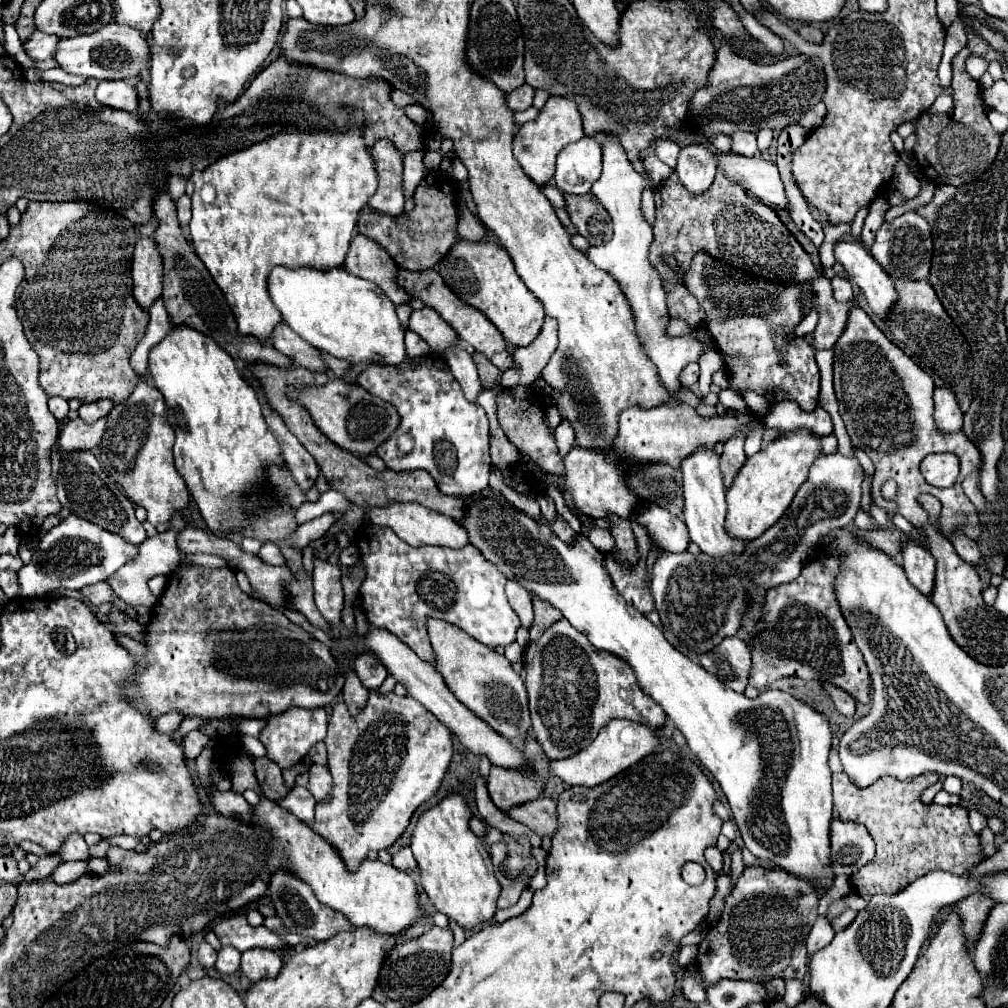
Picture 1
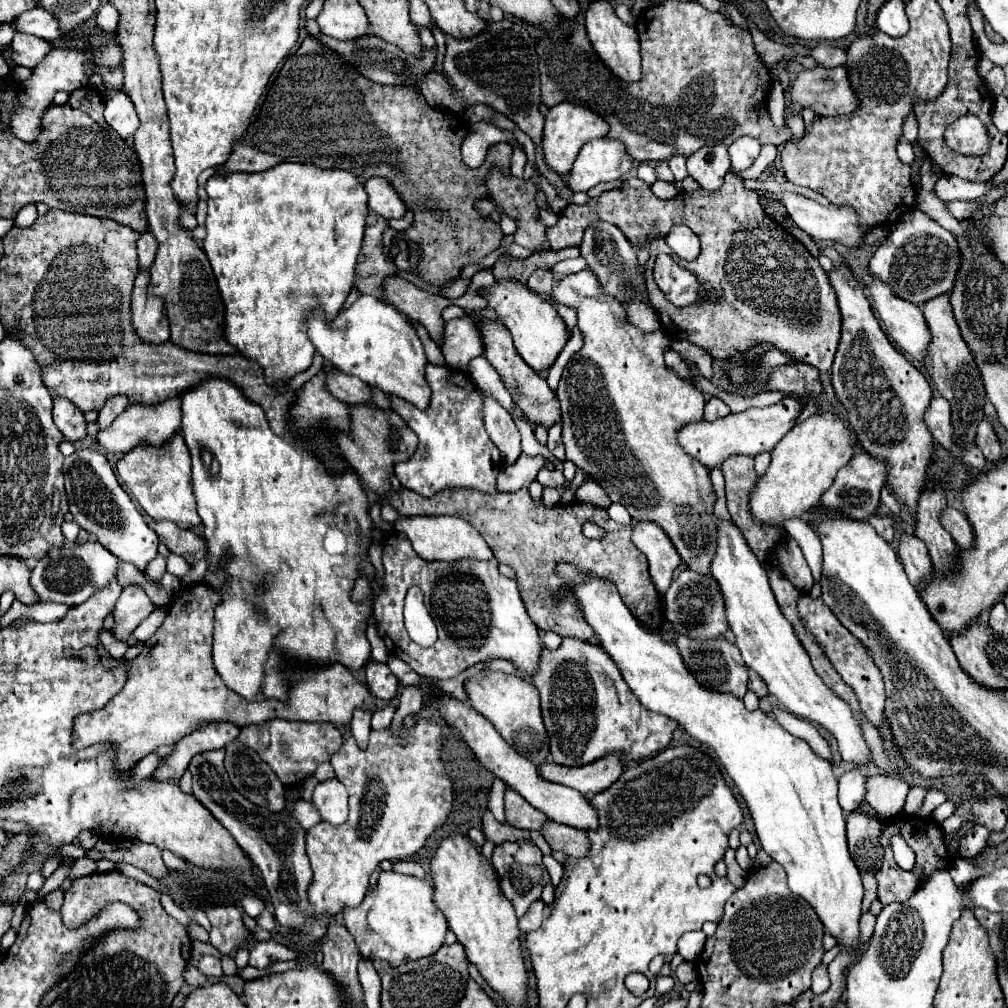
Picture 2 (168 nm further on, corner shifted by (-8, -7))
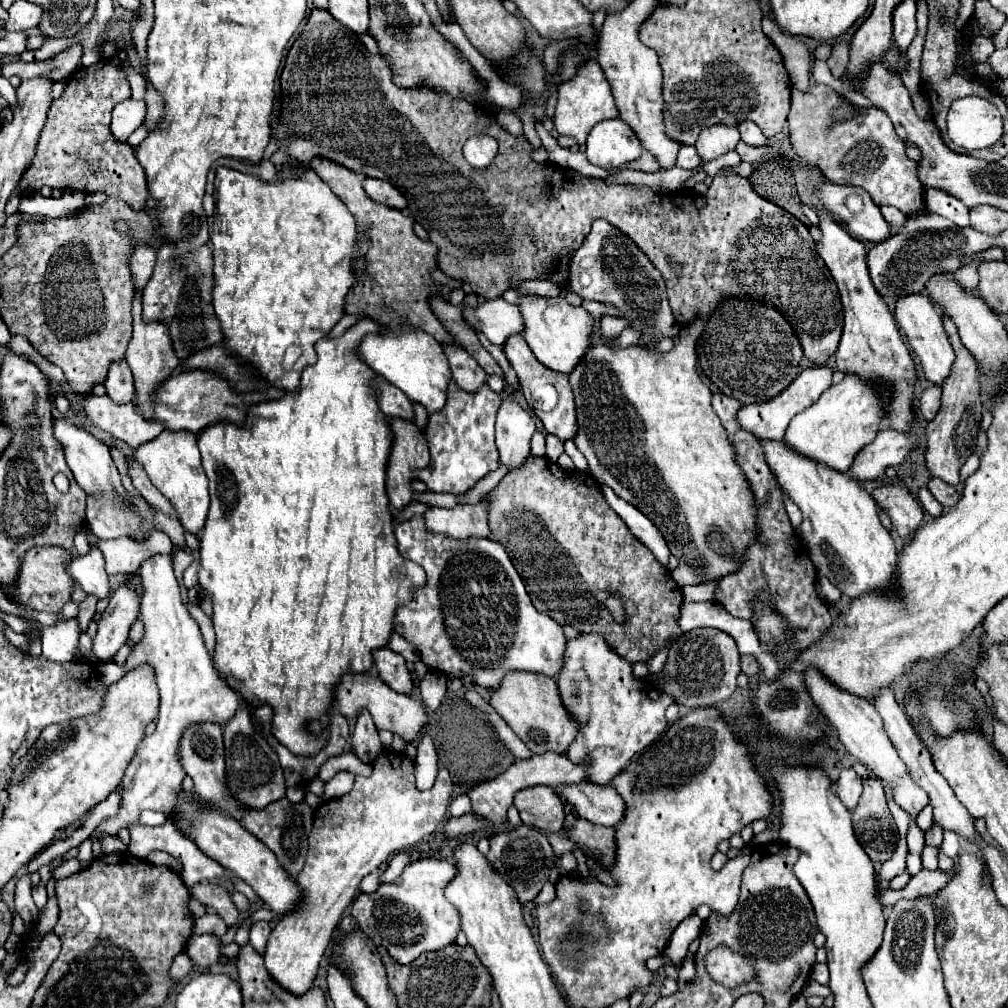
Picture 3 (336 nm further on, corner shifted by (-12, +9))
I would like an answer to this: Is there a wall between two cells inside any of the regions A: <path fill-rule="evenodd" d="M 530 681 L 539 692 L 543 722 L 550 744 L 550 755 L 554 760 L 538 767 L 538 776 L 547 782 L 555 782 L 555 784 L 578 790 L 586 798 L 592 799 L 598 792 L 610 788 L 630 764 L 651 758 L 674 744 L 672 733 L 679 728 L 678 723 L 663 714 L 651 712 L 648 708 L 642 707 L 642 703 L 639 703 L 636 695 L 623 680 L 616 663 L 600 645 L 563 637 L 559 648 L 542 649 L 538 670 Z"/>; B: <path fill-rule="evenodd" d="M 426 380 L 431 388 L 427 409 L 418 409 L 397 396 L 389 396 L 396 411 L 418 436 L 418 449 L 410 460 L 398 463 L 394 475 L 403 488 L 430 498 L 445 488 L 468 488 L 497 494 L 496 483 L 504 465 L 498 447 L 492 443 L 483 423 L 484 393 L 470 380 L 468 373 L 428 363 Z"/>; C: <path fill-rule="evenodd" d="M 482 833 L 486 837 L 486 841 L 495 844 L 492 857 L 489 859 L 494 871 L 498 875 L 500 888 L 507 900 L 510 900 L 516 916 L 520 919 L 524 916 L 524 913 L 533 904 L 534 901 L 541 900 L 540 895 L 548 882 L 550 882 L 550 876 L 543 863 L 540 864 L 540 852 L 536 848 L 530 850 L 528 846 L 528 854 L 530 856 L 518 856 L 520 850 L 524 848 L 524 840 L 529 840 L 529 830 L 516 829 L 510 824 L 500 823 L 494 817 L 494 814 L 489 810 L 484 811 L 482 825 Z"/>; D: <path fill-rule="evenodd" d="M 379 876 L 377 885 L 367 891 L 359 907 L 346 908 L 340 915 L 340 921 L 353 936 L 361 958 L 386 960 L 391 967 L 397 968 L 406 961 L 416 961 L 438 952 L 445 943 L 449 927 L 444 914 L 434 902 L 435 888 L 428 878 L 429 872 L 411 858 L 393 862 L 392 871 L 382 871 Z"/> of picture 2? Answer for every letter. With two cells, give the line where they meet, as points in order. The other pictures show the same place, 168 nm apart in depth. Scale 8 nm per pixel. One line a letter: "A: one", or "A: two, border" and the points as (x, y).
A: two, border (553, 762), (582, 765), (617, 752), (620, 759), (629, 765)
B: one
C: two, border (523, 841), (504, 841), (495, 846)
D: two, border (392, 871), (410, 875), (427, 878)

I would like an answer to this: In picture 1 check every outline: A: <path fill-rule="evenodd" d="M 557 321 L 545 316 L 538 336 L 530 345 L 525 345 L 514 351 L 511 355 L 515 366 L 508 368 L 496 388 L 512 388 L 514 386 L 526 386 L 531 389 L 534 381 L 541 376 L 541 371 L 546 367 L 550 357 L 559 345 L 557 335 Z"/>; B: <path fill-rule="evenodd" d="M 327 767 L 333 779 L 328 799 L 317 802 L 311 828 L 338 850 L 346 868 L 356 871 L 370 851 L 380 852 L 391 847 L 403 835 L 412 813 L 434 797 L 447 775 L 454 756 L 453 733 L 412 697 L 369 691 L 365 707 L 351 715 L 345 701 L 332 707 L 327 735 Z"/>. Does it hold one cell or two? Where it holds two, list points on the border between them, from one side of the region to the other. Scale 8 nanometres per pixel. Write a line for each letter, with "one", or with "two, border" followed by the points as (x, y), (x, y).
A: one
B: one

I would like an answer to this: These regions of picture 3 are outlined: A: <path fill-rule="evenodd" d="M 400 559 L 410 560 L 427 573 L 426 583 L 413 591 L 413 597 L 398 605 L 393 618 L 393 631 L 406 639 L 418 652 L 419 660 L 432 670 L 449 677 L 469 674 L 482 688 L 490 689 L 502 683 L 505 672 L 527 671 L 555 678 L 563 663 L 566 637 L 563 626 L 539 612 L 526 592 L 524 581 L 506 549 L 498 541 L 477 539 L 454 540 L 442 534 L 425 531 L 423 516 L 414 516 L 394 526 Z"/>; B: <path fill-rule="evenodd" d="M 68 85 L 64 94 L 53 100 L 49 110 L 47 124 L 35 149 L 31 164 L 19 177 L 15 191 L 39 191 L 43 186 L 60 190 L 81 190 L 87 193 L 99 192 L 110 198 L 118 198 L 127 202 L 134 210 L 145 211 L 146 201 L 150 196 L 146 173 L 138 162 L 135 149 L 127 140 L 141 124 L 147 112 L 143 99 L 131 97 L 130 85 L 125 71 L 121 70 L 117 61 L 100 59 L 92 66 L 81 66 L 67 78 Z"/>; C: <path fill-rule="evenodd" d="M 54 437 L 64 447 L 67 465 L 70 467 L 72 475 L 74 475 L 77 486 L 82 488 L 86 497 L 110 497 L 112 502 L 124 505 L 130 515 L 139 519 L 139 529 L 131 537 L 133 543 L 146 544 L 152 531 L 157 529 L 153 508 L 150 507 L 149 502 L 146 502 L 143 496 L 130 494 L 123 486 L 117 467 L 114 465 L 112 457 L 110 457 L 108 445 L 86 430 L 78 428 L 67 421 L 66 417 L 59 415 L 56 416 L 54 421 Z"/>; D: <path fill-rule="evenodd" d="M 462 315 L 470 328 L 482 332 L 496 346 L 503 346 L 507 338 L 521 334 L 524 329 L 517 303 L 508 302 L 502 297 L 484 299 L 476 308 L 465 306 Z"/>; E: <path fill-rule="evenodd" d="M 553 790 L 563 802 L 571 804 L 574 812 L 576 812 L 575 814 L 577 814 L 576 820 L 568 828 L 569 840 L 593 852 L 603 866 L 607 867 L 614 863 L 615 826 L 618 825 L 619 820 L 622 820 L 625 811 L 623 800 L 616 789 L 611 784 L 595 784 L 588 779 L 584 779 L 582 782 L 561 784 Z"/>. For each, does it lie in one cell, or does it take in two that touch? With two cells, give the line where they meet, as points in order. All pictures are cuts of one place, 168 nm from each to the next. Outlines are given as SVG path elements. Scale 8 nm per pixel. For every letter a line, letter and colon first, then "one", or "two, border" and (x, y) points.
A: one
B: two, border (130, 97), (122, 99), (111, 110), (109, 124), (110, 132), (117, 139), (126, 141)
C: one
D: one
E: two, border (577, 817), (583, 817), (592, 823), (614, 827)

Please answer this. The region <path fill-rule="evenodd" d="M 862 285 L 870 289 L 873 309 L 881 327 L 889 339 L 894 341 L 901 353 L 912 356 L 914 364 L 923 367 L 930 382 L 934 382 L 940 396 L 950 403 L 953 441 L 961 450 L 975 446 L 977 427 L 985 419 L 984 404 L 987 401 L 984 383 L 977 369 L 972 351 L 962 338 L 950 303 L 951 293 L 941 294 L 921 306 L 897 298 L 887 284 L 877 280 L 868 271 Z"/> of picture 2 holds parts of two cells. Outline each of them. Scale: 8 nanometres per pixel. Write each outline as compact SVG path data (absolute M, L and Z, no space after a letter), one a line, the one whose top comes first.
M868 271L865 272L863 277L864 282L862 285L867 286L867 288L870 289L874 301L873 309L875 315L877 315L877 319L879 319L879 323L881 323L881 327L883 327L885 333L887 333L889 339L896 343L901 353L906 352L910 357L912 356L912 360L916 366L924 367L926 356L928 356L929 353L932 336L921 306L915 306L911 302L907 302L907 300L897 298L887 284L874 278Z
M946 293L921 305L932 336L923 370L930 382L934 382L940 396L950 403L953 441L956 448L965 450L975 446L978 424L985 419L983 408L987 399L980 371L977 369L978 360L962 338L950 300L951 293Z

